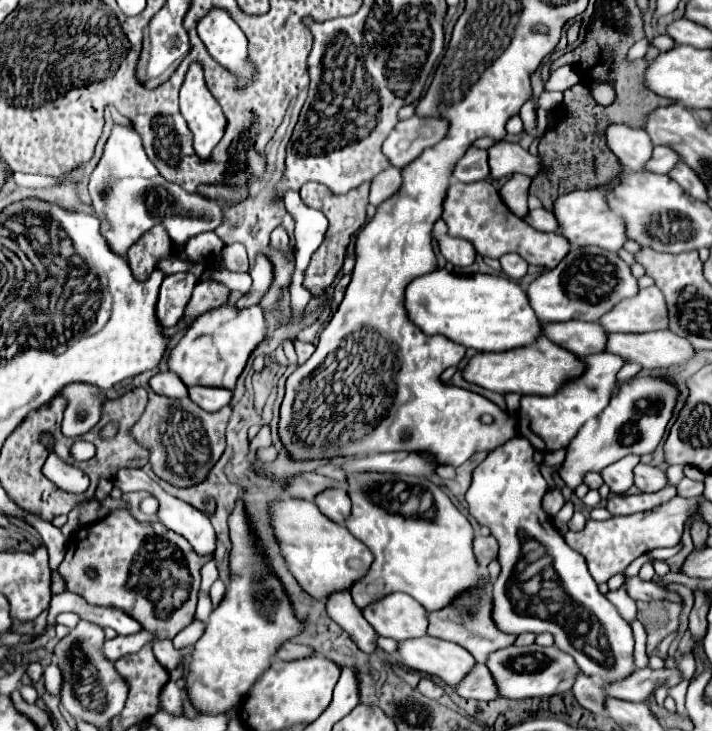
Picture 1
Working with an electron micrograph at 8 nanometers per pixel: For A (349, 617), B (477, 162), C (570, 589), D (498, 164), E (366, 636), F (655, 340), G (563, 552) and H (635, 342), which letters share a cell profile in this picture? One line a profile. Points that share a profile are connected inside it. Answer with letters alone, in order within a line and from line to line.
A E
B
C G
D
F H

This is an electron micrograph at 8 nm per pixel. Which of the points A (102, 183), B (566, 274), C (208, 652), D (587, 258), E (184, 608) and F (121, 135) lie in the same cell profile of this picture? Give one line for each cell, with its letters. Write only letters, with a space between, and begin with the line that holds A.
A F
B D
C
E

